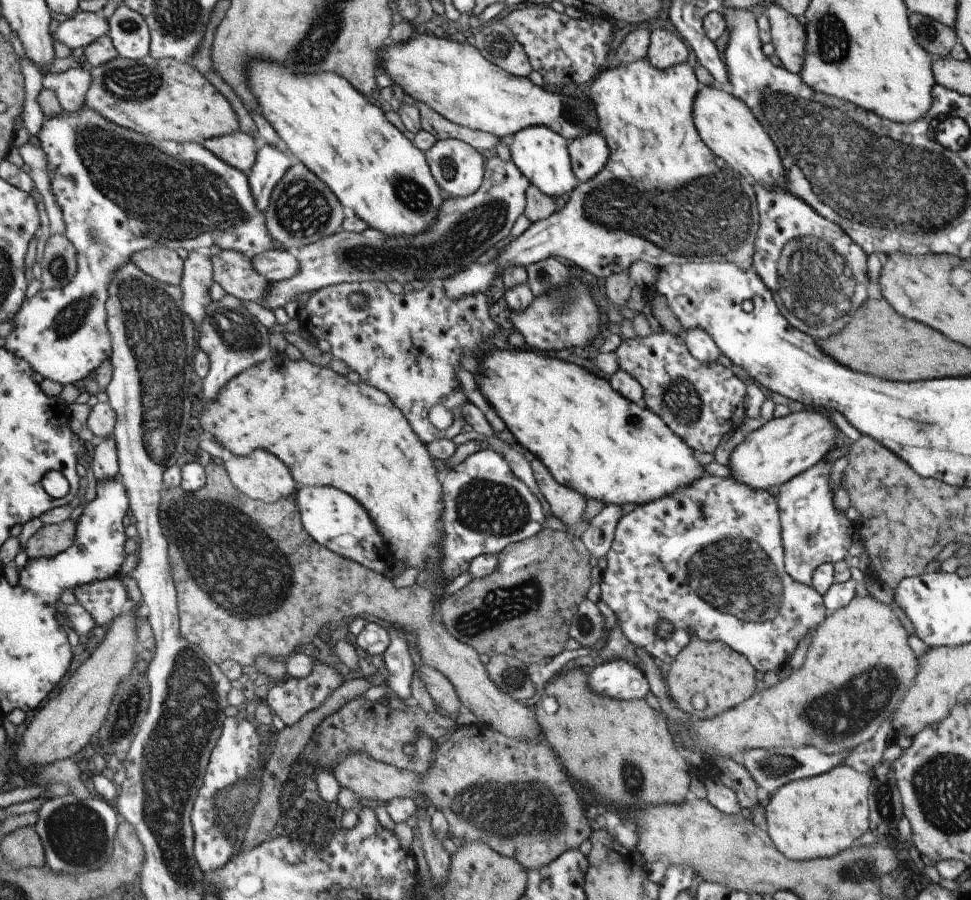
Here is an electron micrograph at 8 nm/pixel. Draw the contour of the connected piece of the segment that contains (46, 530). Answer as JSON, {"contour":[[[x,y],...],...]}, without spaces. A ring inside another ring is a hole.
{"contour":[[[75,518],[63,524],[43,525],[30,538],[26,538],[25,552],[30,560],[53,558],[65,552],[75,537]]]}

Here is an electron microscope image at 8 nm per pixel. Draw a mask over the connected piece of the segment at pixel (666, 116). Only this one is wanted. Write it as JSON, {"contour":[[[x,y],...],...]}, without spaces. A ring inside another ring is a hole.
{"contour":[[[645,58],[626,65],[618,65],[610,69],[606,66],[603,71],[590,81],[590,83],[591,85],[589,86],[587,98],[591,99],[593,103],[598,118],[598,128],[603,132],[603,138],[609,147],[608,161],[605,163],[605,166],[588,181],[582,183],[578,182],[573,190],[569,192],[567,202],[561,210],[550,214],[547,218],[533,221],[522,234],[515,237],[514,240],[509,242],[498,252],[497,258],[493,263],[486,265],[480,265],[477,262],[471,263],[465,270],[444,280],[442,282],[444,293],[450,299],[458,299],[466,294],[485,291],[486,288],[490,286],[492,278],[500,274],[500,270],[507,265],[526,267],[534,262],[545,260],[547,257],[558,257],[568,265],[579,266],[579,268],[593,274],[593,276],[604,278],[615,273],[627,272],[629,265],[631,262],[635,262],[635,260],[643,260],[643,262],[653,264],[653,266],[659,269],[662,269],[664,266],[681,265],[682,263],[691,263],[699,260],[711,260],[720,263],[727,261],[733,263],[733,266],[736,266],[741,271],[749,271],[752,269],[751,255],[753,254],[753,243],[756,239],[756,232],[759,224],[758,208],[756,207],[755,193],[752,188],[754,180],[751,176],[736,175],[733,170],[718,168],[713,163],[714,154],[699,138],[692,121],[692,104],[693,97],[701,87],[701,84],[695,79],[692,68],[686,63],[683,63],[660,71],[652,67]],[[703,200],[717,200],[717,202],[711,204],[711,206],[707,206]]]}

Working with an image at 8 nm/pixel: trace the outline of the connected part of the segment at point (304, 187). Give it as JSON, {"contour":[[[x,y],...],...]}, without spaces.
{"contour":[[[295,162],[272,188],[270,201],[263,213],[264,223],[271,238],[282,244],[283,250],[294,252],[302,246],[339,232],[346,211],[320,178],[301,162]]]}

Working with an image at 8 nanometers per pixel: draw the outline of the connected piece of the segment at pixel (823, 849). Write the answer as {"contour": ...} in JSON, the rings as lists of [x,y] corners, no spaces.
{"contour":[[[837,765],[827,772],[814,777],[789,781],[780,786],[764,806],[766,833],[783,856],[796,861],[827,858],[836,855],[839,850],[849,848],[853,840],[861,840],[869,826],[869,811],[867,810],[867,790],[869,776],[860,773],[847,765]]]}

